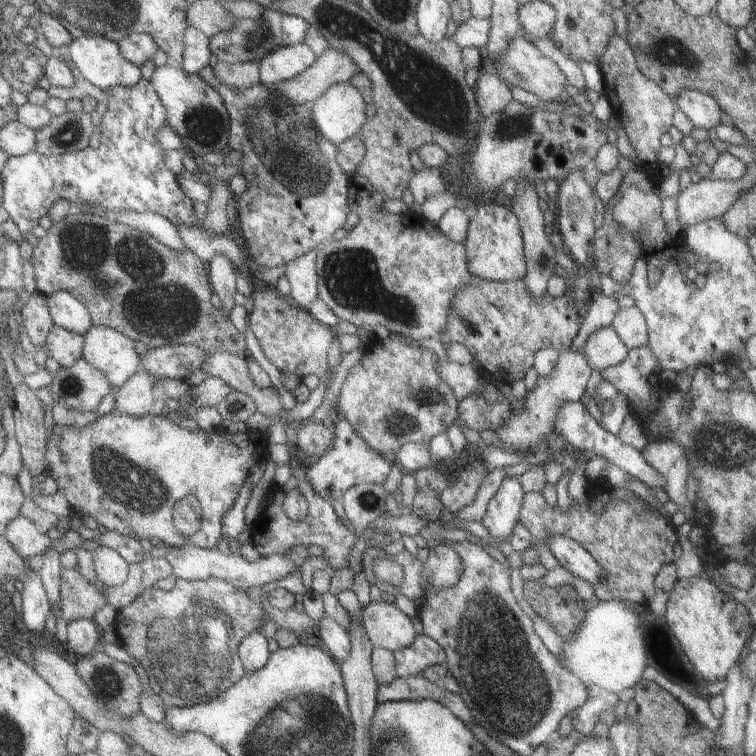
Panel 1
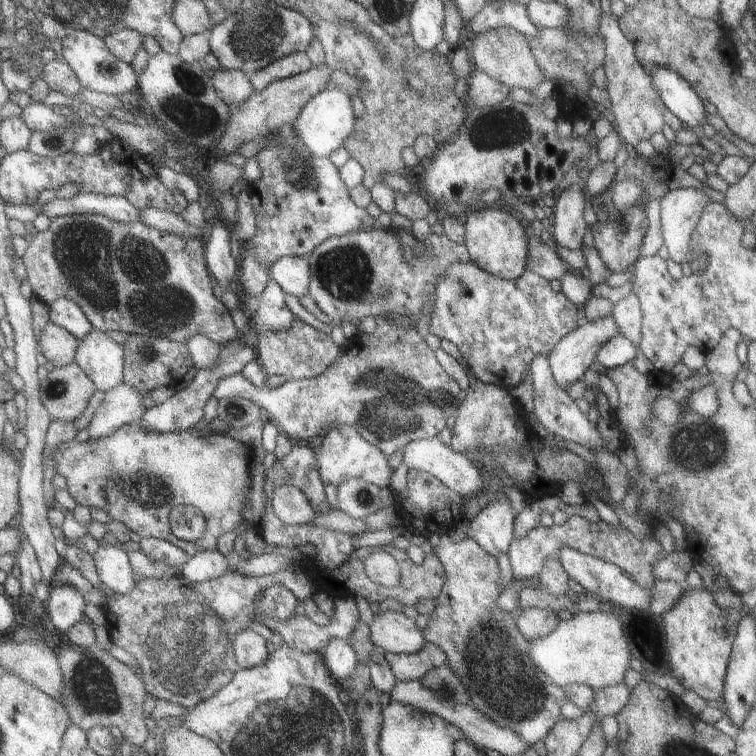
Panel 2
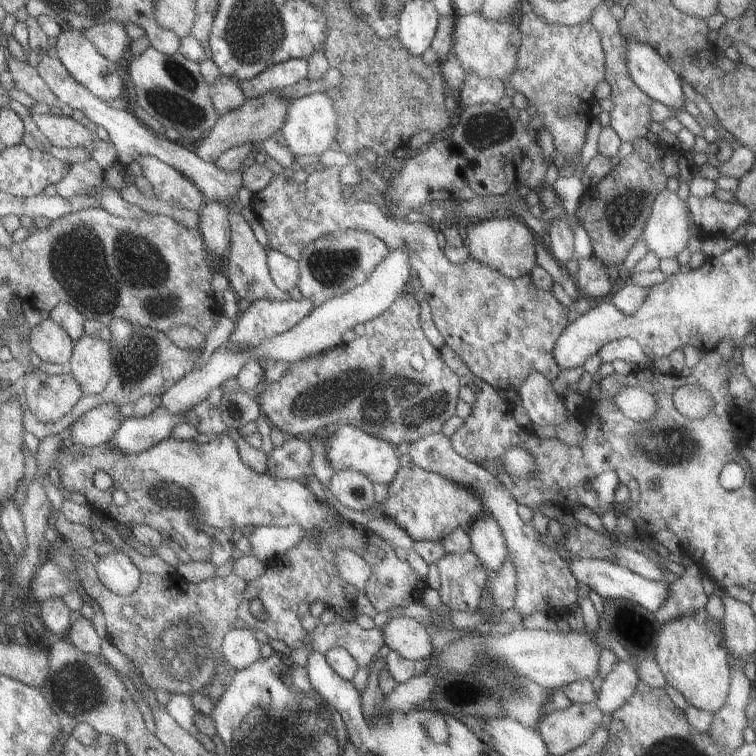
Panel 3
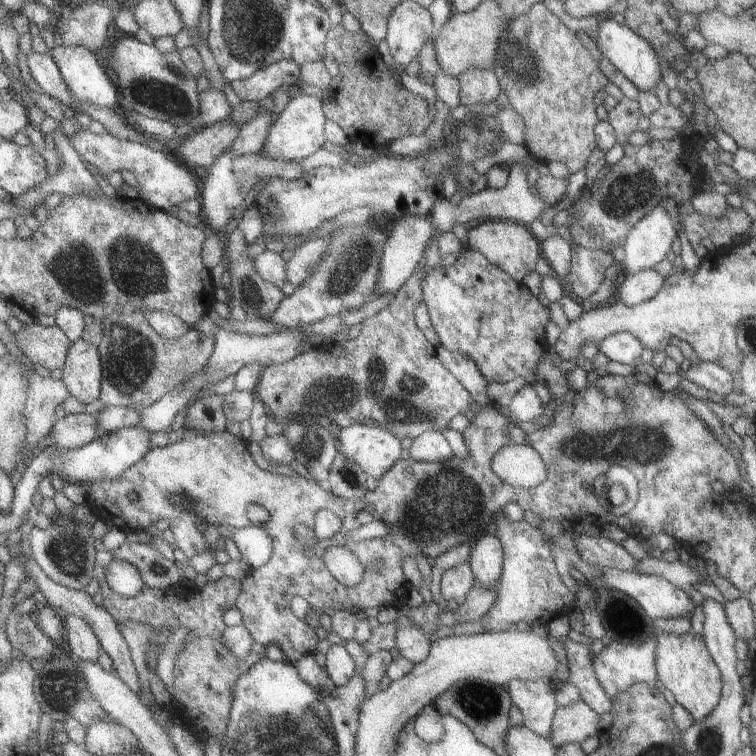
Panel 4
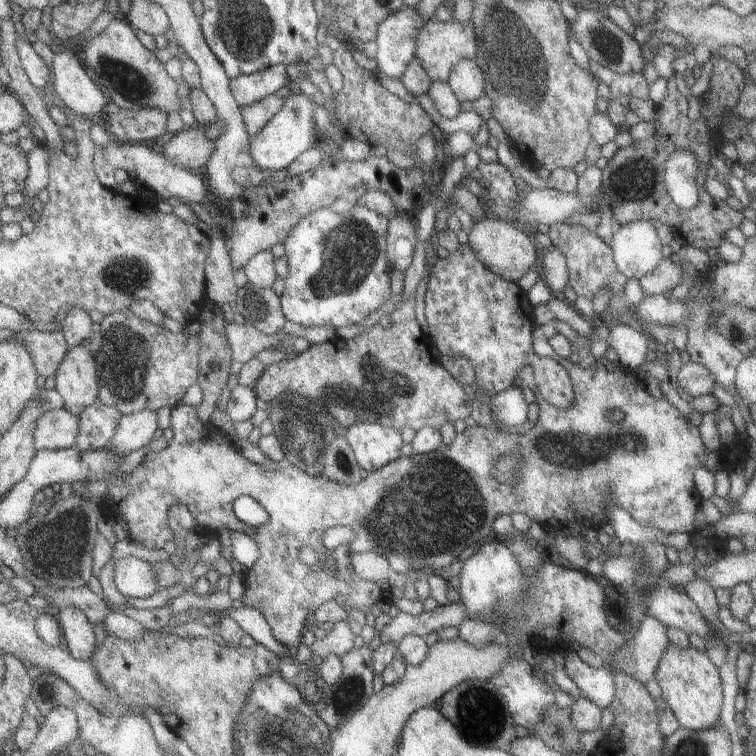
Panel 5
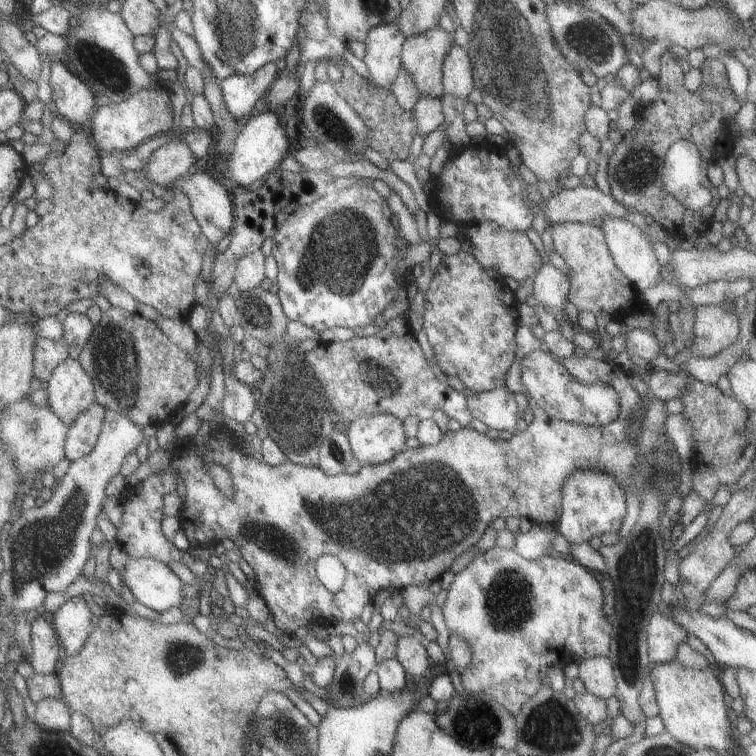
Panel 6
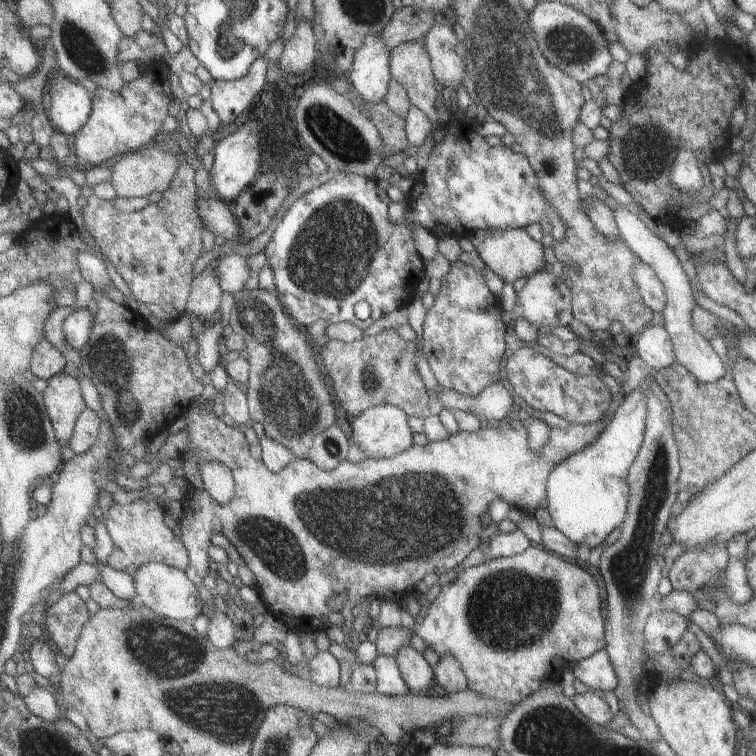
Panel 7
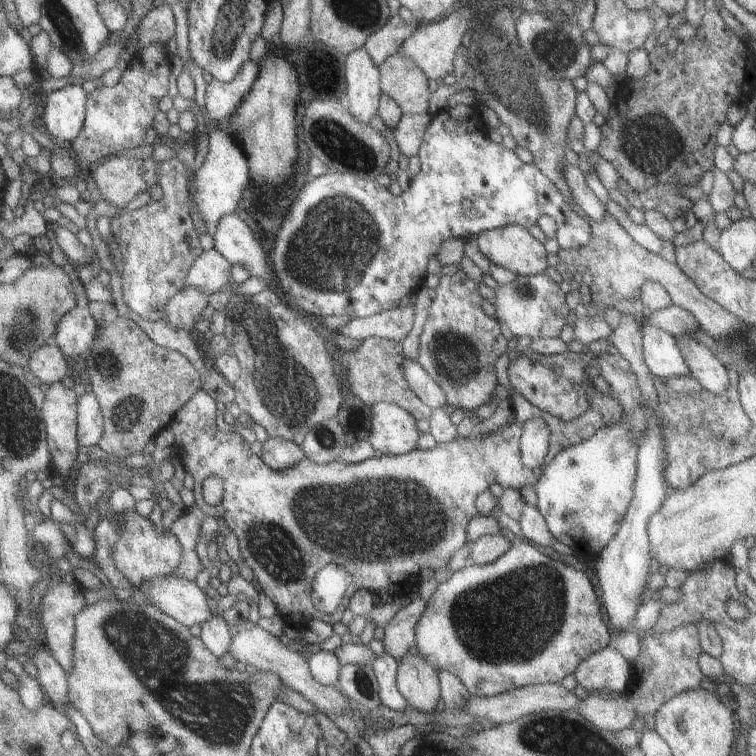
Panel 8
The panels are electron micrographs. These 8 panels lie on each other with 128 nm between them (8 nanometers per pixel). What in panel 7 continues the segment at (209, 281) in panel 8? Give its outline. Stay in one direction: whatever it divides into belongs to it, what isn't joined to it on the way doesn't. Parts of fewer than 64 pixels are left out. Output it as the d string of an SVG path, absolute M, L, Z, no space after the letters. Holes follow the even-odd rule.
M228 254L228 256L220 256L218 260L215 260L214 275L223 292L232 295L243 289L252 273L249 270L247 258L241 255Z

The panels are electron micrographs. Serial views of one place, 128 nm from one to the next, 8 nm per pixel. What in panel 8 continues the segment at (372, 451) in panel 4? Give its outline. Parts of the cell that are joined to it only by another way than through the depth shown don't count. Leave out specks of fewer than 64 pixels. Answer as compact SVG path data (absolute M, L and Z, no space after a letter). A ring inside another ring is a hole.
M381 401L371 406L369 442L381 455L402 455L418 448L421 437L417 421L409 411Z

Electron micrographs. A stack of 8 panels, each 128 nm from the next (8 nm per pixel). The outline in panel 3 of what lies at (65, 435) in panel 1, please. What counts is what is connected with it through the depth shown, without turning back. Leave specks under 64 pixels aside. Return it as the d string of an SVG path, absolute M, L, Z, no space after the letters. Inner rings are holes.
M226 435L217 436L209 443L196 443L194 440L182 440L168 438L156 444L152 448L145 450L140 454L122 454L118 450L114 450L110 444L100 445L98 447L86 447L82 444L74 443L70 447L66 447L62 454L58 457L55 466L59 469L61 480L70 493L76 492L87 497L91 507L101 512L107 518L115 519L119 524L133 527L136 525L147 524L158 530L167 539L174 540L179 543L190 555L194 561L206 560L210 562L214 556L214 542L212 537L203 530L198 530L196 522L203 522L221 531L225 528L245 528L246 526L272 525L273 527L290 527L302 526L306 530L306 534L300 538L300 542L296 542L292 548L288 548L279 557L267 563L266 572L254 580L248 581L246 587L246 597L240 606L239 617L246 622L248 629L252 631L262 630L266 632L272 640L282 640L290 650L298 650L302 644L308 646L310 638L300 623L298 616L298 606L302 602L322 602L328 609L354 608L356 599L360 596L358 590L352 584L344 582L332 562L332 552L336 548L346 548L353 550L364 562L368 563L372 574L364 586L364 594L370 600L372 606L377 612L389 612L397 606L405 607L407 604L420 601L421 593L427 588L426 585L419 585L419 577L410 567L407 561L402 561L394 552L395 547L388 542L384 542L379 536L368 533L367 527L347 521L336 509L324 502L320 502L312 493L311 488L307 484L302 484L297 480L272 478L268 474L258 474L252 468L246 466L240 458L236 441L232 437ZM104 470L114 480L114 484L107 490L102 491L94 478L96 474ZM118 490L126 492L128 500L127 504L118 506L114 502L114 494ZM314 534L320 534L322 540L314 540ZM258 598L262 601L264 610L268 612L266 620L259 620L250 611L250 602Z

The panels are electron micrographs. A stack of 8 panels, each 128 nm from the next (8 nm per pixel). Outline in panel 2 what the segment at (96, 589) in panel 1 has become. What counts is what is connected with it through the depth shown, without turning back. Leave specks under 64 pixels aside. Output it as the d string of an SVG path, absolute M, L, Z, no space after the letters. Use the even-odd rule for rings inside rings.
M54 585L51 594L45 603L55 632L60 635L68 634L82 620L86 618L87 599L69 585Z

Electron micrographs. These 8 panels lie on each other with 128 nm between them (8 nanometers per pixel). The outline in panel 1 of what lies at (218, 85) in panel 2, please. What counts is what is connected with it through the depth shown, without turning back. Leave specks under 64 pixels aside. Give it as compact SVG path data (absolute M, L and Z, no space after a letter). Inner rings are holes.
M219 61L213 68L217 80L234 91L253 88L259 82L258 63L227 64Z

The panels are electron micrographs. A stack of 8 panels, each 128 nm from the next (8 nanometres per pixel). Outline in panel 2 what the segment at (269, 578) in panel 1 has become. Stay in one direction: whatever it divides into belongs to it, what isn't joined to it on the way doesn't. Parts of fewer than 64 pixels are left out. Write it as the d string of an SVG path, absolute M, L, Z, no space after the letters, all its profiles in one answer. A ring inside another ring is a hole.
M217 550L215 552L207 551L189 558L182 568L183 576L194 583L204 583L230 571L227 556Z

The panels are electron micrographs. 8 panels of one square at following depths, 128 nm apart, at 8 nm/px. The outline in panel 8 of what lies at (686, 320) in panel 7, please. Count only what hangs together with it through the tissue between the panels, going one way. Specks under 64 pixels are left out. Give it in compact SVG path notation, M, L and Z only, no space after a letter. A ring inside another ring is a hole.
M689 334L676 337L682 357L689 366L691 376L707 392L722 395L729 384L728 370L708 348L689 338Z

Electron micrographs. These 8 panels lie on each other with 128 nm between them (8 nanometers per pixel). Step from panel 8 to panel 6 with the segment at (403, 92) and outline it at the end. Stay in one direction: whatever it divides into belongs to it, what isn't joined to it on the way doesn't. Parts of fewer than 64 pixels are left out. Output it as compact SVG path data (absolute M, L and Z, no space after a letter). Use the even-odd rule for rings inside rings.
M440 26L430 28L423 34L406 37L400 50L401 68L410 76L421 96L438 99L443 94L442 64L451 45L454 45L453 34L446 32Z

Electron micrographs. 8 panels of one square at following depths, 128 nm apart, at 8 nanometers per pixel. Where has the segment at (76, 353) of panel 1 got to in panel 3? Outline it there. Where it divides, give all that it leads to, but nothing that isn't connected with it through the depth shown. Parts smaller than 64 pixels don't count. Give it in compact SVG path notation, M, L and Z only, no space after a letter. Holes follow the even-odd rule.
M50 317L32 330L31 347L42 361L67 367L73 359L77 341L62 325Z

